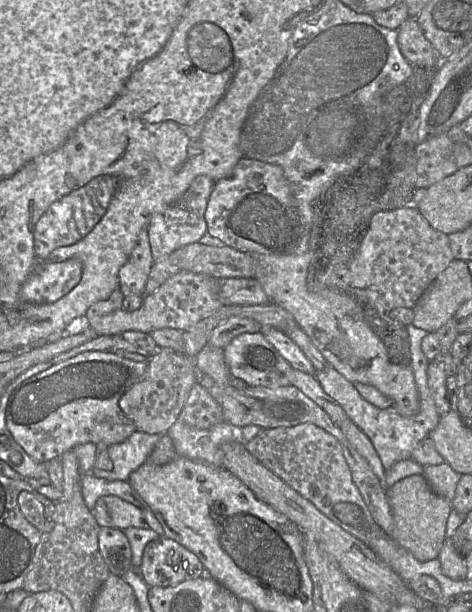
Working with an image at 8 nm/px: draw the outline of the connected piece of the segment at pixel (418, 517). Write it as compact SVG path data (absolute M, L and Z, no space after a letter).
M412 475L387 488L386 497L392 510L394 528L391 538L418 561L438 558L445 541L446 525L452 503L432 491L422 475Z

